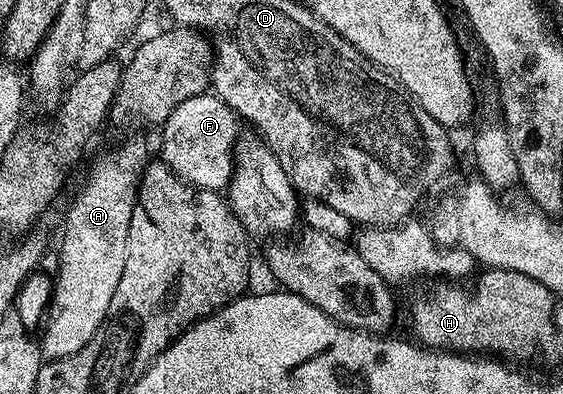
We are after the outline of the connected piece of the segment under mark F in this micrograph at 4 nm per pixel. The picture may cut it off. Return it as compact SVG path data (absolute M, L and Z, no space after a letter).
M211 92L178 103L163 121L164 134L160 137L160 153L165 165L182 180L198 189L223 190L232 177L234 150L238 140L238 118L235 111Z

